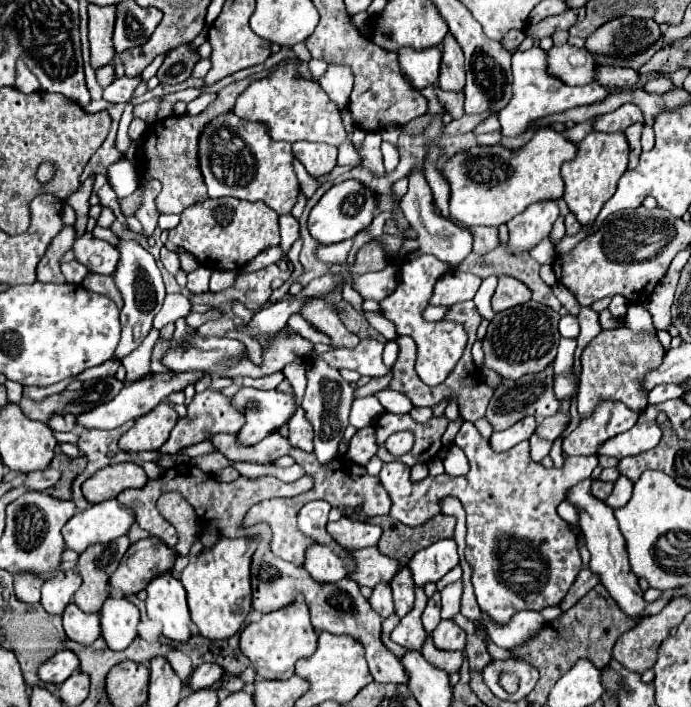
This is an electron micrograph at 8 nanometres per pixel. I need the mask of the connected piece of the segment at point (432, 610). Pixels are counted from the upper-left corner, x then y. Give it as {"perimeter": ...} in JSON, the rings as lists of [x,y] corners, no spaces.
{"perimeter":[[[435,591],[435,595],[429,599],[429,603],[423,611],[423,627],[427,633],[431,633],[439,625],[439,621],[441,621],[439,611],[441,611],[441,595],[439,595],[439,591]]]}

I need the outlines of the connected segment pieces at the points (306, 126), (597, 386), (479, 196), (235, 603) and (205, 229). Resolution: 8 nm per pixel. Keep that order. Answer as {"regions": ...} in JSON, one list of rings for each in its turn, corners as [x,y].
{"regions":[[[[283,59],[283,61],[279,61],[277,63],[277,69],[273,73],[269,73],[263,79],[253,81],[237,97],[237,103],[233,107],[233,113],[239,115],[241,119],[245,117],[247,121],[261,121],[261,123],[265,123],[269,127],[269,135],[275,141],[289,141],[289,143],[295,143],[295,141],[321,141],[321,143],[335,145],[335,147],[339,147],[341,143],[349,143],[351,137],[343,129],[343,123],[341,123],[341,115],[339,115],[337,105],[331,103],[331,99],[325,95],[325,91],[321,89],[321,85],[317,81],[311,81],[311,79],[301,77],[299,71],[297,71],[297,65],[299,65],[299,59]]],[[[627,327],[601,331],[581,355],[583,373],[579,383],[579,415],[585,417],[593,411],[597,401],[615,399],[629,405],[635,413],[643,413],[647,407],[649,391],[643,391],[643,381],[647,371],[659,367],[663,361],[663,347],[659,339],[649,339],[647,335],[633,335]]],[[[539,127],[531,141],[519,149],[507,149],[503,145],[475,145],[467,151],[459,151],[441,167],[451,189],[449,213],[453,219],[469,227],[499,227],[535,201],[559,199],[563,195],[563,177],[559,175],[561,163],[573,159],[575,153],[575,143],[565,139],[553,127]]],[[[219,537],[213,547],[203,549],[195,561],[183,569],[181,581],[187,589],[191,621],[203,637],[225,639],[241,629],[247,613],[251,611],[251,559],[257,545],[257,537]]],[[[221,197],[221,199],[205,199],[203,203],[195,203],[193,207],[187,207],[181,213],[181,221],[175,229],[169,231],[169,241],[187,249],[201,265],[213,269],[241,269],[245,263],[249,263],[253,257],[257,257],[263,249],[279,245],[279,225],[277,225],[277,213],[267,207],[265,203],[251,203],[241,201],[235,197]]]]}

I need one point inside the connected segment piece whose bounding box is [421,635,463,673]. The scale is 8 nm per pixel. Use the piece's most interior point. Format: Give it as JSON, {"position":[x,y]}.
{"position":[449,661]}

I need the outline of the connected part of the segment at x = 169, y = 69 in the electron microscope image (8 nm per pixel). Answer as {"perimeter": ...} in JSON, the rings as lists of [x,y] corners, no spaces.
{"perimeter":[[[181,45],[177,49],[171,49],[163,61],[163,65],[157,71],[157,77],[161,83],[177,85],[191,77],[193,65],[199,61],[199,55],[189,49],[189,45]]]}

